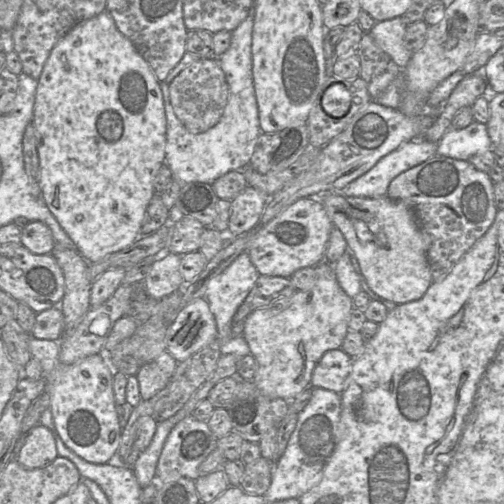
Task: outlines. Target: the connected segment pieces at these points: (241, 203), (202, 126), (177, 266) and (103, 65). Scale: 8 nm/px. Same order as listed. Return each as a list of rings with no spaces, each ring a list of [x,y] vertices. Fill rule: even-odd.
[[[247,186],[233,200],[228,228],[235,236],[247,232],[257,226],[267,203],[264,193]]]
[[[216,56],[201,58],[182,70],[169,85],[174,113],[185,128],[194,134],[216,125],[227,105],[229,87]]]
[[[169,253],[162,260],[152,264],[144,279],[149,297],[162,299],[177,291],[182,283],[186,284],[181,275],[181,256]]]
[[[107,10],[73,27],[52,49],[38,79],[34,104],[33,125],[37,139],[40,166],[41,196],[61,228],[74,242],[77,251],[89,263],[96,263],[107,255],[132,245],[139,237],[147,206],[155,194],[154,180],[166,154],[166,115],[160,82],[133,43],[117,29]]]

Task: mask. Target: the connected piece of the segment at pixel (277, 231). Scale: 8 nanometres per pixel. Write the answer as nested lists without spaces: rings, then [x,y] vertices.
[[[317,196],[302,198],[288,206],[250,237],[246,252],[260,275],[290,278],[298,269],[326,261],[325,249],[333,227]]]

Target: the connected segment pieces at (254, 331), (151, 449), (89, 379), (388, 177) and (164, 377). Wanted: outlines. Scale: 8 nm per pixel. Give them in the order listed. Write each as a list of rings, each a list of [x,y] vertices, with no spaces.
[[[333,266],[330,276],[319,279],[311,290],[296,290],[289,297],[254,310],[244,320],[242,335],[255,360],[255,376],[251,381],[265,396],[282,398],[289,404],[305,388],[312,387],[312,372],[323,354],[341,348],[349,331],[348,323],[353,308],[352,298],[338,284]]]
[[[176,414],[162,422],[158,422],[152,441],[144,451],[140,452],[132,467],[137,481],[142,488],[156,481],[157,462],[170,431],[176,425],[174,419]]]
[[[33,336],[29,341],[29,350],[41,364],[53,422],[64,444],[90,463],[108,463],[121,439],[113,391],[115,371],[108,362],[108,355],[95,354],[66,365],[59,359],[59,340],[36,339]]]
[[[413,139],[382,157],[370,170],[340,190],[326,191],[348,197],[377,198],[387,195],[390,182],[402,172],[437,154],[437,144]]]
[[[165,350],[157,358],[142,365],[136,375],[140,396],[148,400],[166,387],[175,371],[177,361]]]

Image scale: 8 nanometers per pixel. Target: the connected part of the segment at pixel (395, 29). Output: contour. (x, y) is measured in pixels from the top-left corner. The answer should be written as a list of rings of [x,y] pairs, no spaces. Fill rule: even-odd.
[[[402,17],[376,22],[370,34],[375,43],[402,69],[408,64],[413,52],[404,40],[407,25]]]

